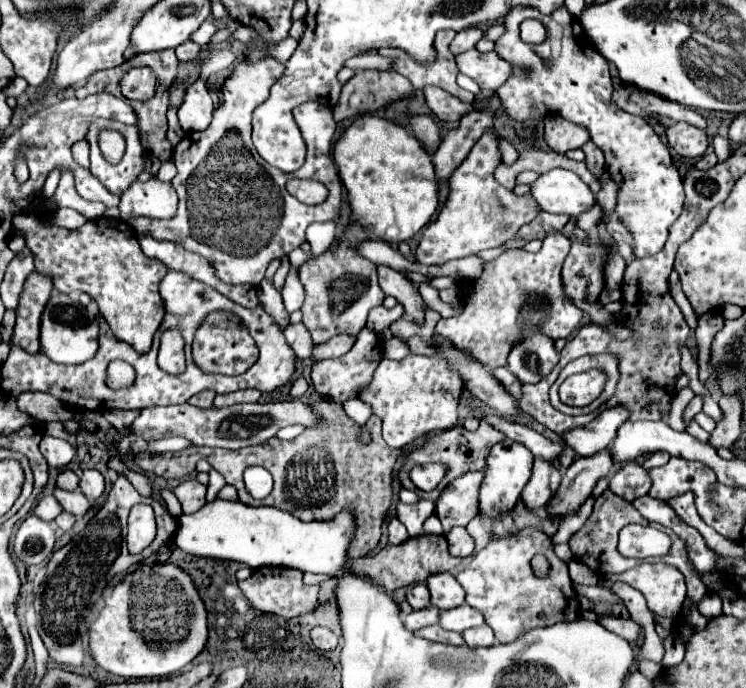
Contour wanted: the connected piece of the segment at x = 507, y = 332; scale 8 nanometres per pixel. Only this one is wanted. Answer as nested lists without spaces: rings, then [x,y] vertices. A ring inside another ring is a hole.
[[[550,233],[544,239],[542,249],[538,253],[528,253],[524,249],[510,249],[510,251],[502,253],[498,259],[486,263],[482,277],[476,281],[476,293],[472,295],[472,299],[466,301],[464,311],[458,317],[440,319],[434,329],[434,335],[454,343],[454,347],[458,347],[458,349],[470,349],[472,355],[484,367],[488,367],[488,371],[506,365],[508,347],[512,343],[516,343],[516,339],[520,339],[520,335],[544,333],[550,339],[570,337],[572,331],[582,321],[582,311],[578,307],[572,307],[572,303],[564,297],[564,291],[562,291],[560,269],[562,269],[562,263],[566,259],[568,251],[570,251],[570,239],[566,239],[562,233]]]

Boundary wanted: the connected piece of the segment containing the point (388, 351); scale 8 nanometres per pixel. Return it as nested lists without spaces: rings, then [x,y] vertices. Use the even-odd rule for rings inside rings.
[[[392,337],[392,339],[388,339],[388,341],[384,343],[384,357],[404,359],[408,353],[410,353],[408,345],[406,345],[402,339],[398,339],[398,337]]]

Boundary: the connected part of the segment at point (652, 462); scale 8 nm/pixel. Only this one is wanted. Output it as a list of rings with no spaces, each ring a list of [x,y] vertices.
[[[657,451],[653,453],[644,463],[643,468],[649,470],[653,467],[665,465],[670,459],[669,453],[666,451]]]

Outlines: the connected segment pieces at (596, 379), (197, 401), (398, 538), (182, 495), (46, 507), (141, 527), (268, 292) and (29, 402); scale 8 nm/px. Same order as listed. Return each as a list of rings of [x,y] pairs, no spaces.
[[[600,369],[572,375],[560,385],[560,401],[572,407],[586,407],[600,395],[604,383],[606,383],[606,375]]]
[[[200,391],[200,393],[192,395],[192,399],[188,399],[188,403],[196,405],[196,407],[202,407],[202,409],[208,409],[208,407],[212,407],[214,397],[216,397],[214,391]]]
[[[390,517],[390,521],[388,521],[388,543],[392,543],[392,545],[404,543],[406,537],[408,537],[406,527],[396,517]]]
[[[188,479],[188,481],[180,483],[174,489],[174,495],[178,497],[184,513],[198,511],[206,503],[206,487],[200,485],[196,479]]]
[[[46,495],[38,501],[38,505],[34,507],[34,513],[40,517],[40,519],[46,519],[46,521],[52,521],[58,513],[62,511],[60,503],[54,499],[54,495]]]
[[[134,505],[128,517],[128,549],[130,553],[140,553],[156,535],[154,511],[150,505]]]
[[[266,279],[256,289],[258,289],[259,303],[263,305],[264,311],[268,311],[272,315],[272,319],[276,319],[276,325],[280,329],[286,329],[288,327],[288,313],[284,309],[281,294]]]
[[[22,393],[18,397],[18,407],[44,423],[68,419],[68,407],[48,393]]]

